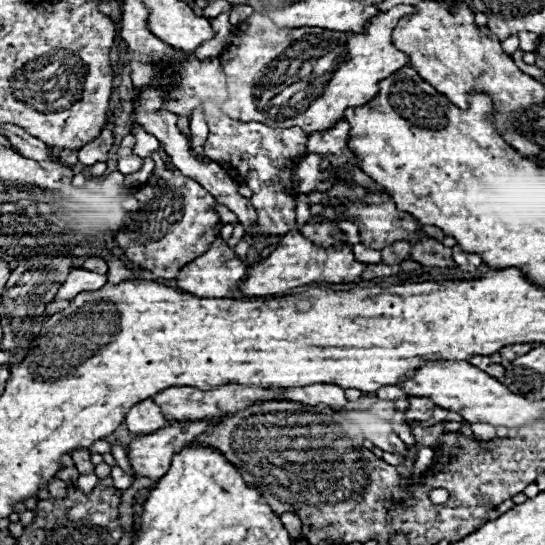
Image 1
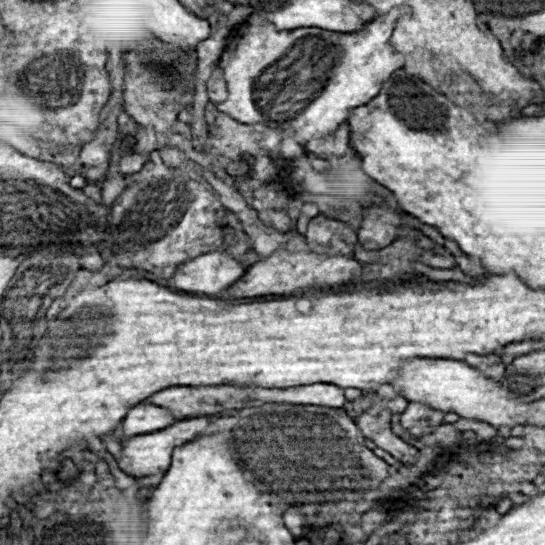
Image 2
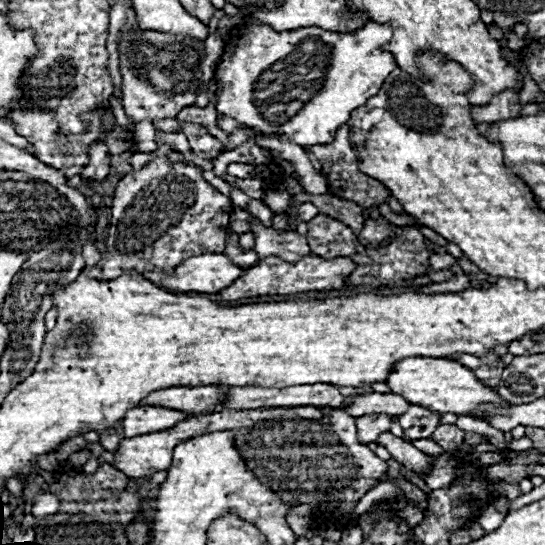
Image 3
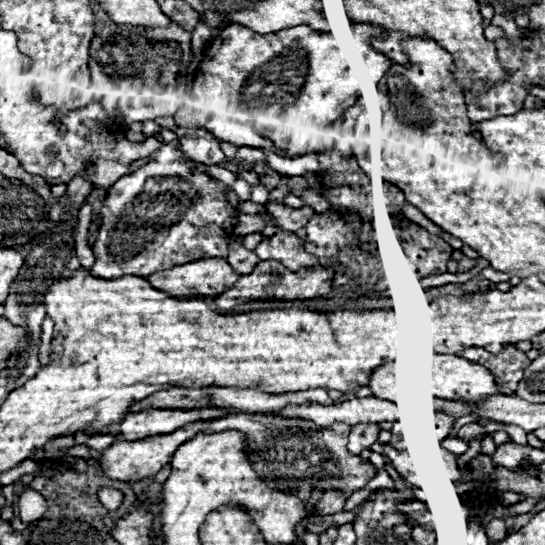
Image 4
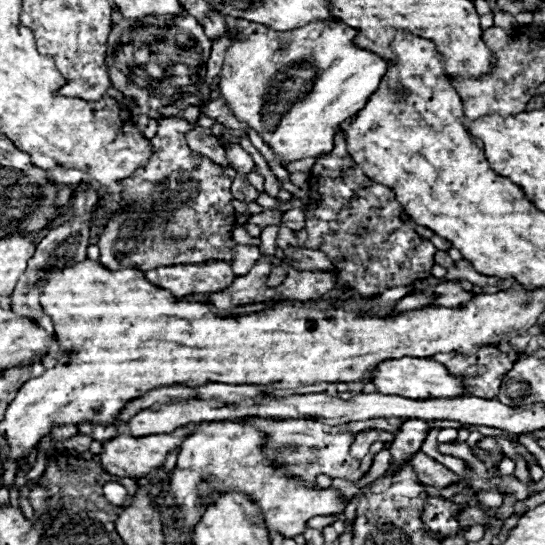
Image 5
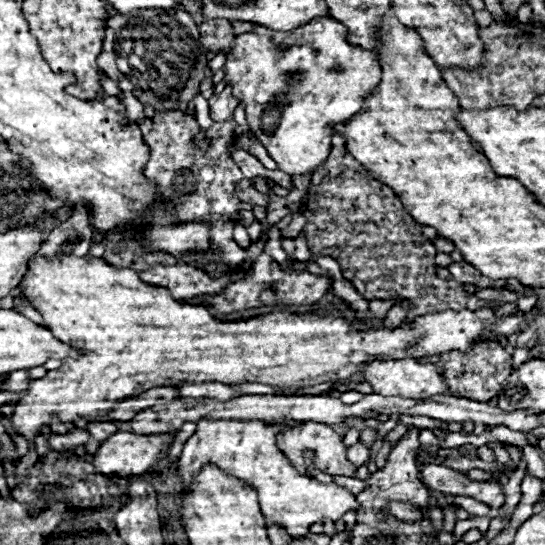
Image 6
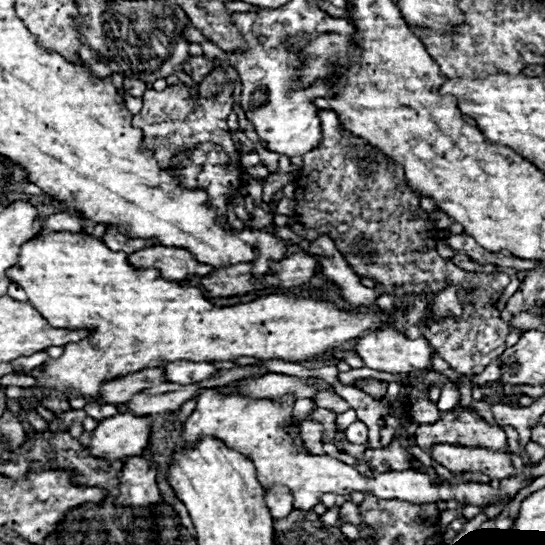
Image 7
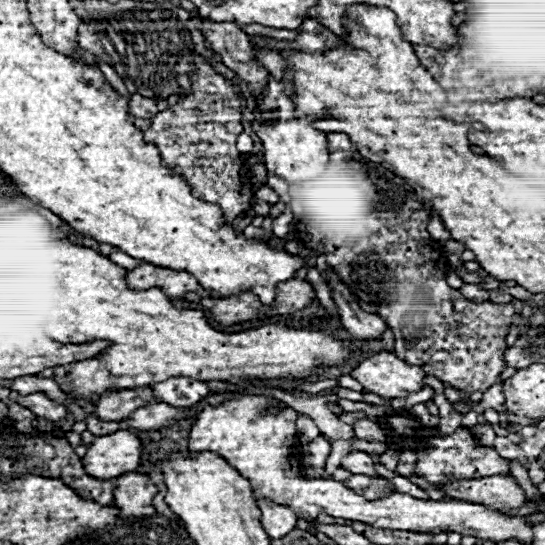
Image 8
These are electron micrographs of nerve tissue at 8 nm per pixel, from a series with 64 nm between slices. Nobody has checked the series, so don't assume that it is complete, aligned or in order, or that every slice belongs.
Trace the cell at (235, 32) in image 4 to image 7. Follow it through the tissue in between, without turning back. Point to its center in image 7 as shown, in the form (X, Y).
(289, 123)

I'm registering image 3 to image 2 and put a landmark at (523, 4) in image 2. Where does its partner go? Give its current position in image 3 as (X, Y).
(523, 4)

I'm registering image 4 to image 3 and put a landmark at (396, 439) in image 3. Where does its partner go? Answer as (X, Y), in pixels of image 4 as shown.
(388, 444)

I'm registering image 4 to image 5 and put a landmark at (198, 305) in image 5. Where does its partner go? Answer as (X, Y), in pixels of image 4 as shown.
(199, 308)

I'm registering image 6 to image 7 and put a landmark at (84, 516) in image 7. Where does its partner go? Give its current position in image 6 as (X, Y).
(81, 533)

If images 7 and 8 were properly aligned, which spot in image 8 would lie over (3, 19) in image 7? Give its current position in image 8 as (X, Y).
(15, 33)

